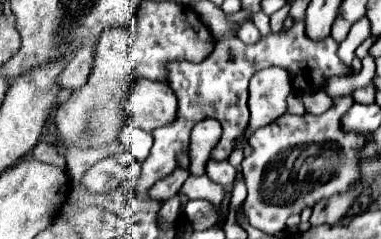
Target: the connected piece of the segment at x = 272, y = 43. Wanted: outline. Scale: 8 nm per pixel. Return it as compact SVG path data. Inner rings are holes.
M298 20L298 22L294 22L294 26L290 30L282 30L276 34L270 32L270 36L262 38L260 42L256 42L252 46L246 46L238 38L216 42L216 48L210 54L210 58L206 58L200 64L194 64L194 62L170 64L170 68L168 68L170 76L166 76L166 84L178 96L178 116L174 118L174 124L156 128L152 132L154 146L150 150L150 156L142 164L142 176L136 180L138 198L148 198L148 194L146 194L148 188L156 180L168 176L178 166L176 156L180 152L188 152L190 130L200 120L214 118L222 124L222 138L214 146L210 156L212 156L212 160L228 160L228 156L232 154L238 138L244 134L248 120L250 120L246 100L248 100L248 80L252 78L254 72L268 68L268 66L286 68L292 76L294 88L300 92L306 92L310 88L324 86L330 78L342 78L342 76L354 74L354 70L350 66L342 64L336 50L338 50L338 44L332 36L328 36L320 42L314 42L306 36L304 20Z

